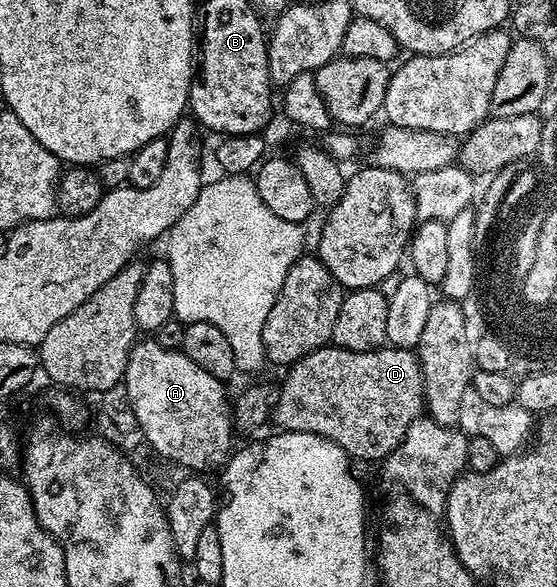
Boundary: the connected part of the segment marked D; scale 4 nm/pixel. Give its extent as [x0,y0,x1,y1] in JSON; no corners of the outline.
[271,346,426,462]

